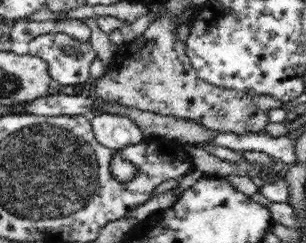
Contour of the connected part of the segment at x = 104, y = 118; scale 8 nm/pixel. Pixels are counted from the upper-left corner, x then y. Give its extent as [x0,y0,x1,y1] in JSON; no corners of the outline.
[91,113,145,153]

